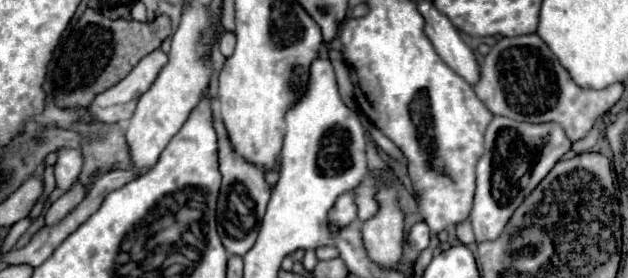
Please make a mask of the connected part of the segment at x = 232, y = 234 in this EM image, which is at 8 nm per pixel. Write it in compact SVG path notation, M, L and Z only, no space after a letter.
M216 115L216 133L218 133L218 141L220 141L220 173L222 173L222 191L218 197L218 209L216 209L216 221L218 221L218 235L226 247L228 253L232 255L244 255L256 241L260 225L262 225L262 217L266 213L266 205L270 201L270 193L272 187L264 181L264 173L242 161L242 157L238 157L232 147L230 141L226 137L226 129L222 125L222 121Z

